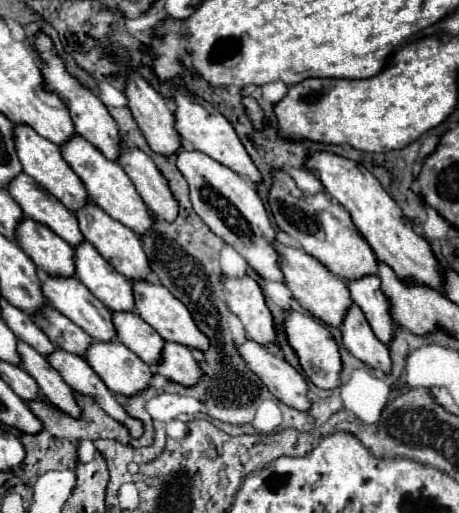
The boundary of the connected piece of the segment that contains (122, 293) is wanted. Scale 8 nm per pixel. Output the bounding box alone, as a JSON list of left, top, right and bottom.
[76,242,134,312]

